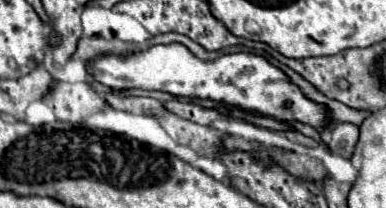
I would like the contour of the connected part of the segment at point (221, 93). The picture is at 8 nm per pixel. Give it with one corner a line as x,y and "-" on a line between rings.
169,44
169,46
151,46
149,50
131,54
127,58
101,56
99,60
91,62
87,70
95,76
97,82
111,86
111,88
141,88
141,90
161,90
173,96
197,96
203,100
217,100
217,102
227,102
227,104
233,104
245,110
255,110
275,120
299,120
299,122
311,124
315,130
321,130
325,126
325,108
321,104
307,100
299,92
299,88
291,84
289,78
279,68
271,66
265,58
255,56
255,54
225,54
213,62
203,62
195,58
185,46

